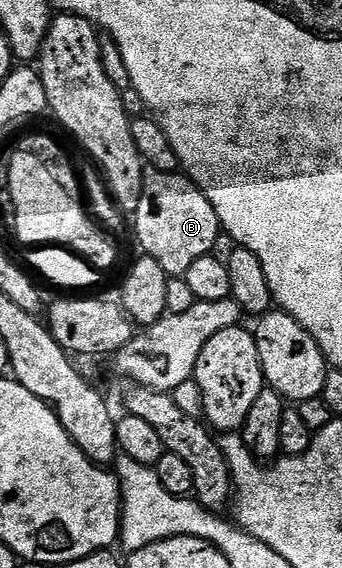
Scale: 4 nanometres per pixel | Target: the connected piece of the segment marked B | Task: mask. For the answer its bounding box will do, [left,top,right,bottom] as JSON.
[132,172,220,276]

